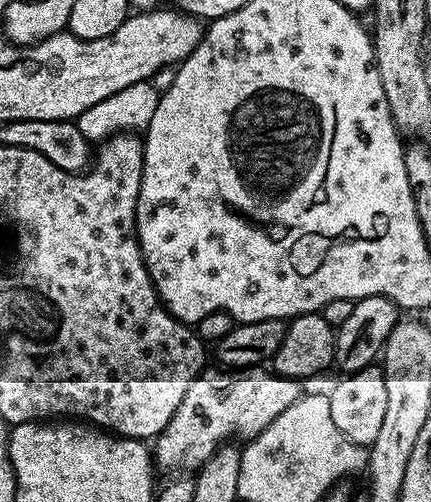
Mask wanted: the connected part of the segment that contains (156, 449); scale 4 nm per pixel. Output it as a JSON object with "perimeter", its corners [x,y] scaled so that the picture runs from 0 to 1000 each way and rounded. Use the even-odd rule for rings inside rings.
{"perimeter":[[[615,729],[485,739],[469,737],[450,753],[443,769],[434,773],[434,785],[425,785],[425,801],[415,801],[415,817],[406,817],[397,841],[360,871],[350,906],[371,938],[376,932],[383,940],[406,940],[397,944],[455,942],[501,900],[538,878],[531,875],[541,867],[550,867],[559,880],[585,876],[589,869],[619,857],[619,849],[629,849],[629,841],[638,841],[638,833],[647,833],[647,825],[657,825],[657,817],[666,817],[666,809],[682,805],[703,785],[701,759],[645,749]]]}

